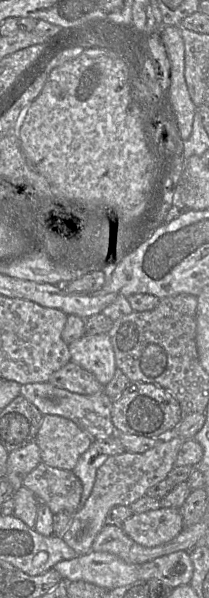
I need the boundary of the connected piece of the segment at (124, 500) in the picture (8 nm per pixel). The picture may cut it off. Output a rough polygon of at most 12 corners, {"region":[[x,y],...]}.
{"region":[[186,439],[99,467],[85,505],[62,536],[78,556],[115,506],[129,506],[165,480]]}

